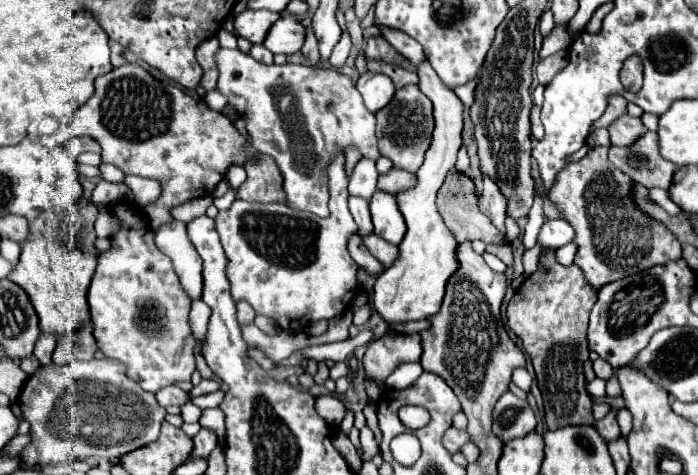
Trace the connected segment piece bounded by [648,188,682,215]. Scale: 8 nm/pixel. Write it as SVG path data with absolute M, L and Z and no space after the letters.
M653 188L648 191L648 197L652 199L652 201L656 201L666 213L670 213L670 215L676 215L676 213L680 213L682 209L670 199L670 195L668 195L668 191L664 191L664 189Z

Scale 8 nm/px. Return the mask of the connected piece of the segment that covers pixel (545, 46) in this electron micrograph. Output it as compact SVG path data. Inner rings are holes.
M554 27L554 31L544 39L542 43L542 49L540 49L540 57L548 57L548 55L554 55L558 51L566 49L572 42L566 27Z

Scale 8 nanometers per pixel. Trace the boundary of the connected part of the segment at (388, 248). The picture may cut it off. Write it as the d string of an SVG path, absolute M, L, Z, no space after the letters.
M370 233L370 235L364 239L364 245L368 247L370 253L376 255L376 259L378 259L384 267L390 267L390 261L394 261L394 257L396 257L396 245L384 243L384 239L378 239L374 233Z

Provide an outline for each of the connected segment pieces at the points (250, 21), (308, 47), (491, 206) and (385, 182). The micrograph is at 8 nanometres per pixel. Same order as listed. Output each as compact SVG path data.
M242 11L240 15L234 17L234 29L236 35L248 39L250 43L262 43L268 29L276 23L276 19L280 17L280 13L274 11Z
M308 27L306 29L306 38L301 51L308 57L311 65L319 65L320 54L318 49L318 40L316 39L314 33L312 33L312 27Z
M482 175L482 179L484 179L484 193L480 197L480 209L504 233L504 217L506 217L506 211L502 211L502 199L504 199L504 195L500 193L498 185L490 177Z
M394 167L388 173L378 177L378 189L386 191L386 193L392 193L392 195L412 187L414 183L416 183L414 173L408 173L408 171L402 171L402 169L394 169Z

